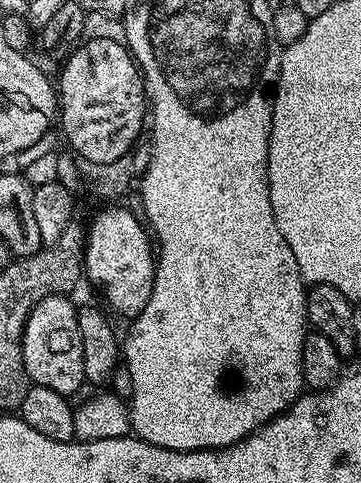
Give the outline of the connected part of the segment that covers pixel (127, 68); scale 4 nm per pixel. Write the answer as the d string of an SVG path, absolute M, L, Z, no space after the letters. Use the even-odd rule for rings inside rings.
M112 38L82 40L69 53L60 68L59 132L62 137L65 135L66 145L70 149L80 148L85 156L90 156L93 160L109 161L113 160L114 156L120 156L121 152L125 151L126 144L135 144L137 135L143 129L141 119L144 116L146 119L147 116L147 93L141 69L128 47Z

